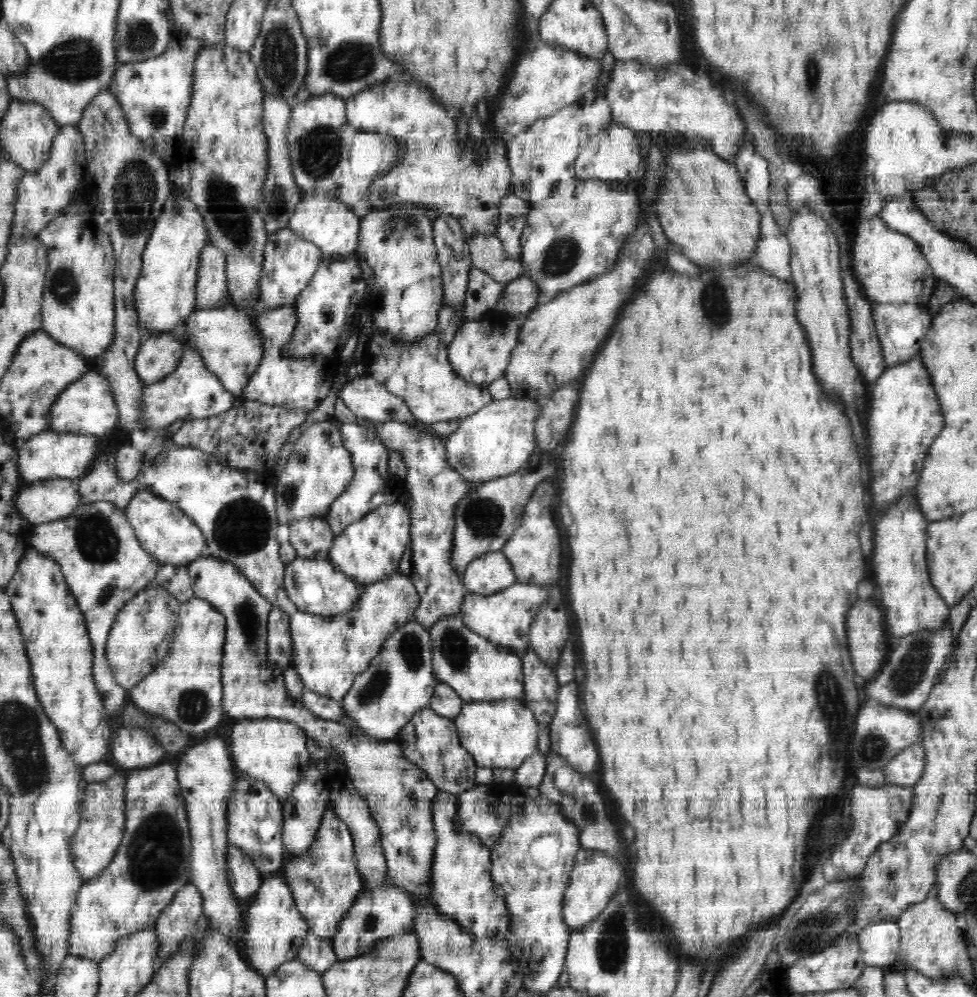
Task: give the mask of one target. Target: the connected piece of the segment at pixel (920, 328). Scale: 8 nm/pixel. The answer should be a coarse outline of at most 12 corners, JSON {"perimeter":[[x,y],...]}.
{"perimeter":[[873,303],[888,367],[919,354],[933,318],[913,303]]}

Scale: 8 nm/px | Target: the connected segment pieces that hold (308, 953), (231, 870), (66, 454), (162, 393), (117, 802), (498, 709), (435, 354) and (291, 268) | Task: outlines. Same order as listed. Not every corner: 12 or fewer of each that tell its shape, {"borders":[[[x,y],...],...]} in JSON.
{"borders":[[[310,932],[298,958],[319,973],[339,961],[331,938]],[[229,844],[227,879],[238,900],[252,898],[264,876]],[[42,431],[18,450],[28,484],[77,480],[95,462],[94,434]],[[185,321],[144,338],[176,335],[183,358],[142,391],[141,426],[150,433],[228,410],[237,395],[188,345]],[[126,778],[83,790],[71,858],[96,878],[125,830]],[[520,699],[464,703],[453,722],[478,767],[515,769],[538,750]],[[375,331],[369,376],[419,424],[461,421],[493,400],[454,373],[436,333]],[[288,227],[268,234],[259,313],[294,306],[325,257]]]}

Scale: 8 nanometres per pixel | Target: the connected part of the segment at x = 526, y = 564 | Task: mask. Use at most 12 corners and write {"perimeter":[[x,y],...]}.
{"perimeter":[[542,480],[501,548],[517,582],[556,586],[562,542]]}

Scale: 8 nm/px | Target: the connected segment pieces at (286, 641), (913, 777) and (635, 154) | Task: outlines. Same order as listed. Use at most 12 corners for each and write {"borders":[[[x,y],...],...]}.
{"borders":[[[272,607],[268,658],[283,670],[292,663],[290,617]],[[923,743],[906,748],[883,770],[890,785],[914,787],[924,774]],[[614,122],[574,162],[578,179],[634,180],[636,131]]]}

